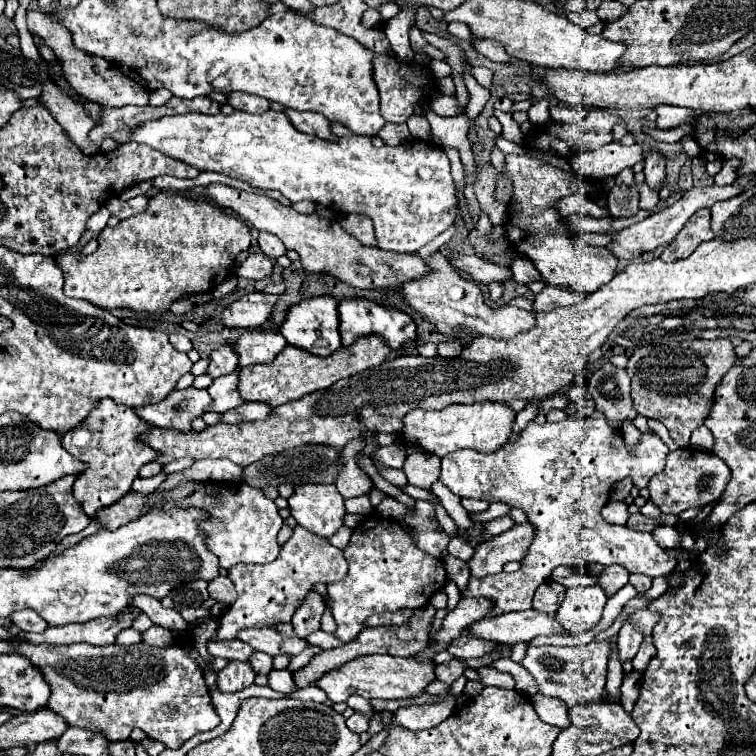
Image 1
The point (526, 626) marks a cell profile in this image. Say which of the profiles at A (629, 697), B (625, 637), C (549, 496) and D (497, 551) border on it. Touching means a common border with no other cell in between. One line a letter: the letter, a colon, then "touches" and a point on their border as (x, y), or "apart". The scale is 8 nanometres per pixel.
A: apart
B: apart
C: touches (507, 612)
D: apart

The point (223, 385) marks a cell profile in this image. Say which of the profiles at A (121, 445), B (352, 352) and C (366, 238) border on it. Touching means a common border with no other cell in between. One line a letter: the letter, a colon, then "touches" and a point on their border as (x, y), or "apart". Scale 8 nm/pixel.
A: apart
B: touches (239, 389)
C: apart

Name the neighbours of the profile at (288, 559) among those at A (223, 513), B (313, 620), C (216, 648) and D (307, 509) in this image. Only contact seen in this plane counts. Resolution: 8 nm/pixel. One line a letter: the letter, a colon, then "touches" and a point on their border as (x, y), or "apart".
A: touches (256, 563)
B: touches (300, 605)
C: touches (223, 640)
D: touches (311, 532)

